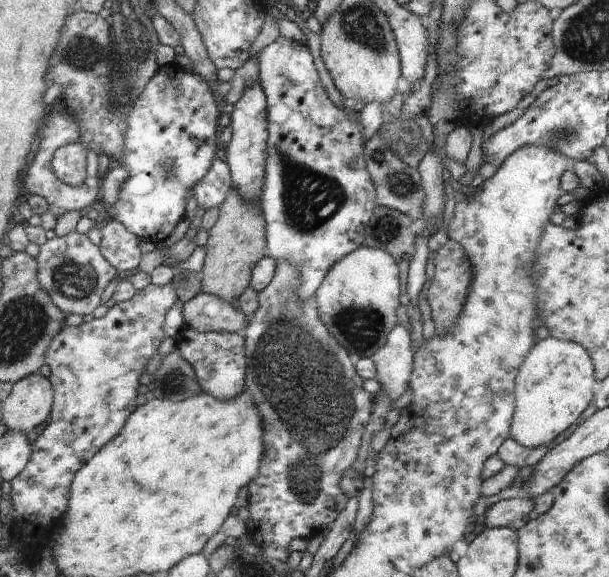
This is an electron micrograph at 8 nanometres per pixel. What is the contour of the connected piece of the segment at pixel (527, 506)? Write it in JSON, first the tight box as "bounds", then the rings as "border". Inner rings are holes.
{"bounds":[485,496,534,530],"border":[[[521,496],[506,499],[487,507],[485,513],[486,527],[508,527],[518,530],[528,521],[528,515],[533,510],[534,499]]]}

